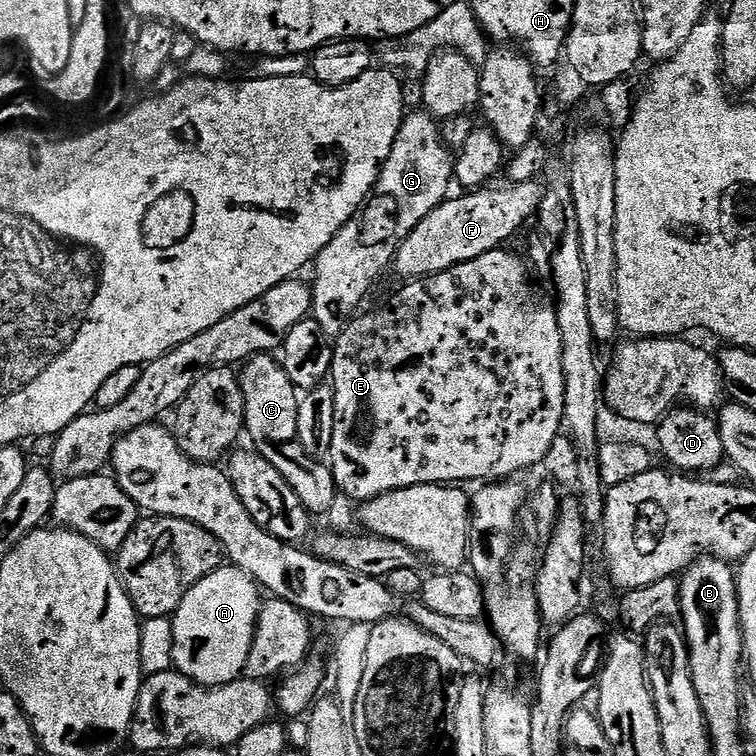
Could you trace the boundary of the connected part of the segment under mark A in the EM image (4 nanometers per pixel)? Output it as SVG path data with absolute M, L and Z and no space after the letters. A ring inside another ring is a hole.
M221 566L199 580L171 617L175 671L206 688L241 679L261 603L262 592L256 581L235 566Z

